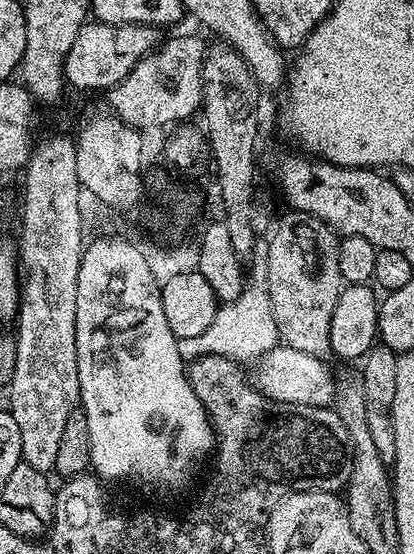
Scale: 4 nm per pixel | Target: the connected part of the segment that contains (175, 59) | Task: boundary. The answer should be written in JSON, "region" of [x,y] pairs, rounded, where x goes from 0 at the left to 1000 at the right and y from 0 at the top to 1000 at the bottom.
{"region":[[[420,65],[411,74],[384,78],[382,85],[372,92],[360,94],[350,105],[331,116],[321,126],[309,134],[309,141],[300,141],[278,159],[263,161],[261,173],[266,173],[266,188],[271,193],[273,208],[292,213],[302,224],[312,224],[316,231],[331,231],[336,235],[355,235],[353,231],[391,231],[399,224],[408,227],[428,226],[432,220],[449,220],[461,215],[459,208],[476,204],[488,191],[488,114],[498,103],[498,88],[502,85],[500,74],[488,74],[478,65]]]}

